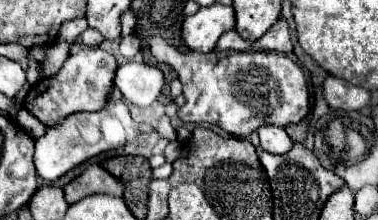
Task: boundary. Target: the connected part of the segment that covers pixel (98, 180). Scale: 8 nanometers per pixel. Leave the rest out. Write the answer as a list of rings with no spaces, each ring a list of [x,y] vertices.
[[[90,165],[74,181],[70,181],[64,187],[64,193],[66,193],[68,203],[76,203],[76,201],[80,201],[88,195],[94,195],[94,193],[108,193],[114,197],[122,197],[124,185],[122,185],[122,181],[112,177],[100,165]]]

